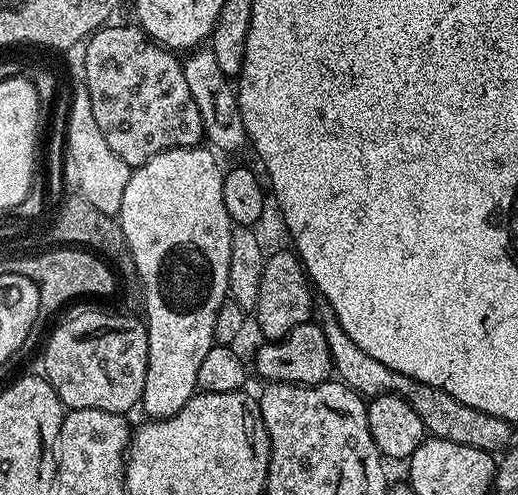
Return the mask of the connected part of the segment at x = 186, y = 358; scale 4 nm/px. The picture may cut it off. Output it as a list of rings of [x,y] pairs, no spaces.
[[[180,147],[177,149],[167,149],[164,153],[159,153],[151,161],[138,166],[132,172],[129,183],[125,187],[123,202],[119,208],[118,221],[123,229],[123,240],[126,242],[126,252],[130,254],[136,269],[140,275],[140,282],[143,285],[147,305],[145,308],[145,324],[147,327],[147,338],[149,339],[149,359],[147,360],[147,374],[145,375],[145,387],[143,388],[143,399],[141,409],[151,419],[166,419],[177,415],[189,403],[189,399],[195,396],[199,389],[197,383],[197,370],[201,368],[201,359],[209,355],[212,345],[215,344],[213,335],[213,323],[217,323],[217,311],[221,303],[228,300],[229,290],[229,259],[231,258],[231,230],[233,222],[229,211],[225,211],[225,199],[223,198],[223,174],[224,170],[219,169],[215,162],[216,154],[207,147]]]

